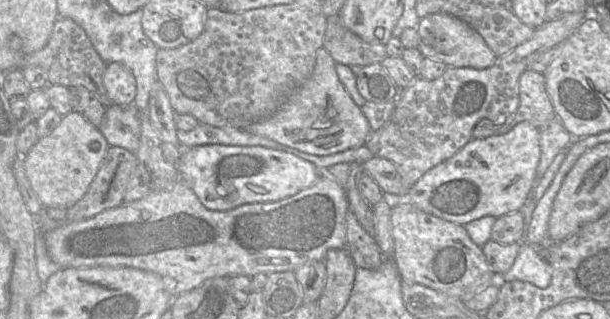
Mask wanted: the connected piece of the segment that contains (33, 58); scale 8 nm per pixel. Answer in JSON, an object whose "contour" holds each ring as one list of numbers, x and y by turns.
{"contour":[[58,16,47,44,23,58,23,68,39,66,47,74,49,84,85,87,95,94,105,107,114,105,103,84,106,63,96,52,84,29,70,18]]}

